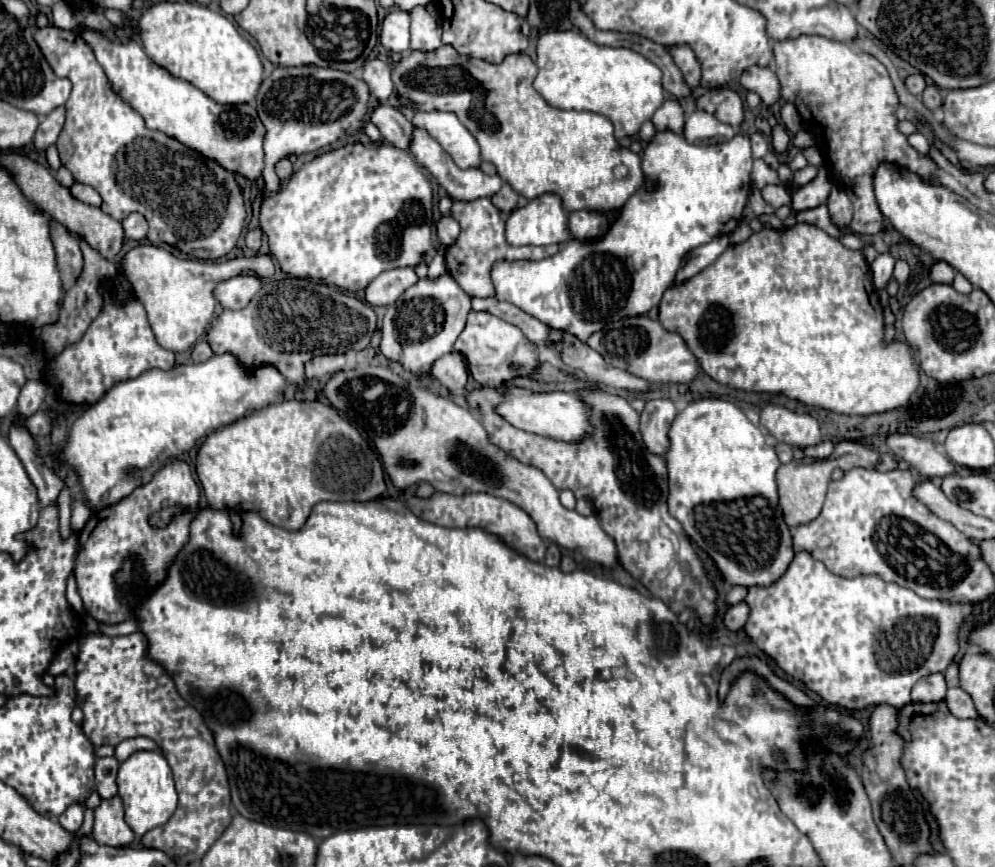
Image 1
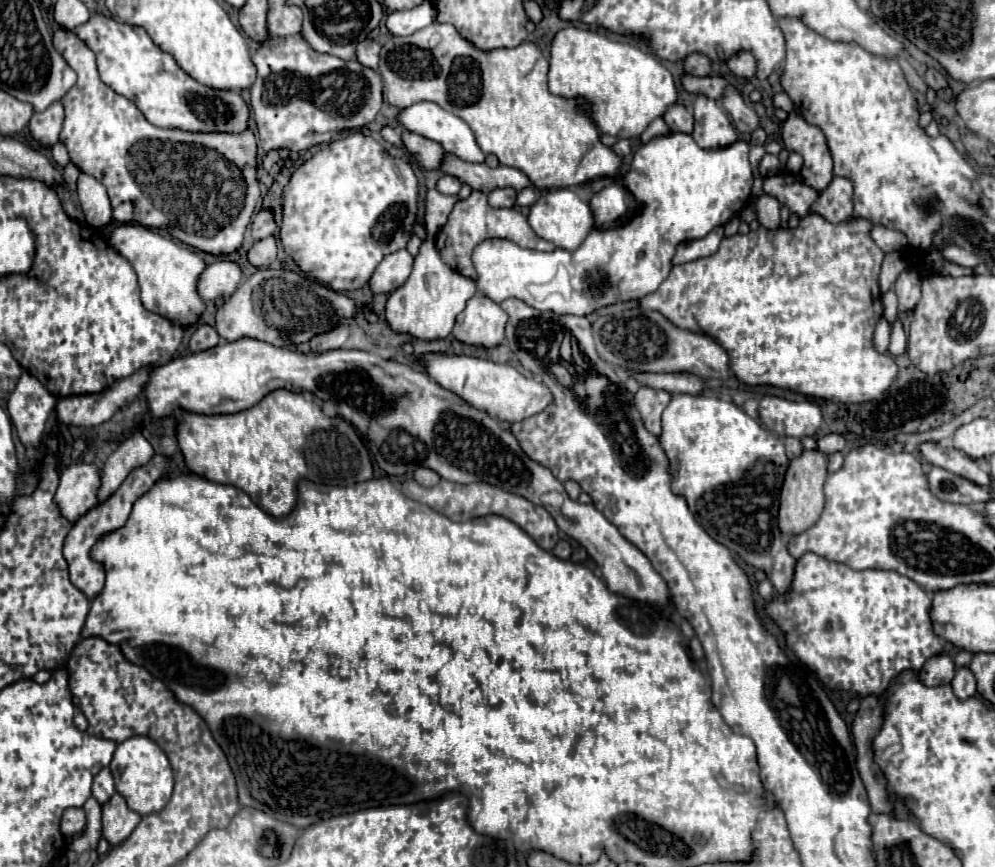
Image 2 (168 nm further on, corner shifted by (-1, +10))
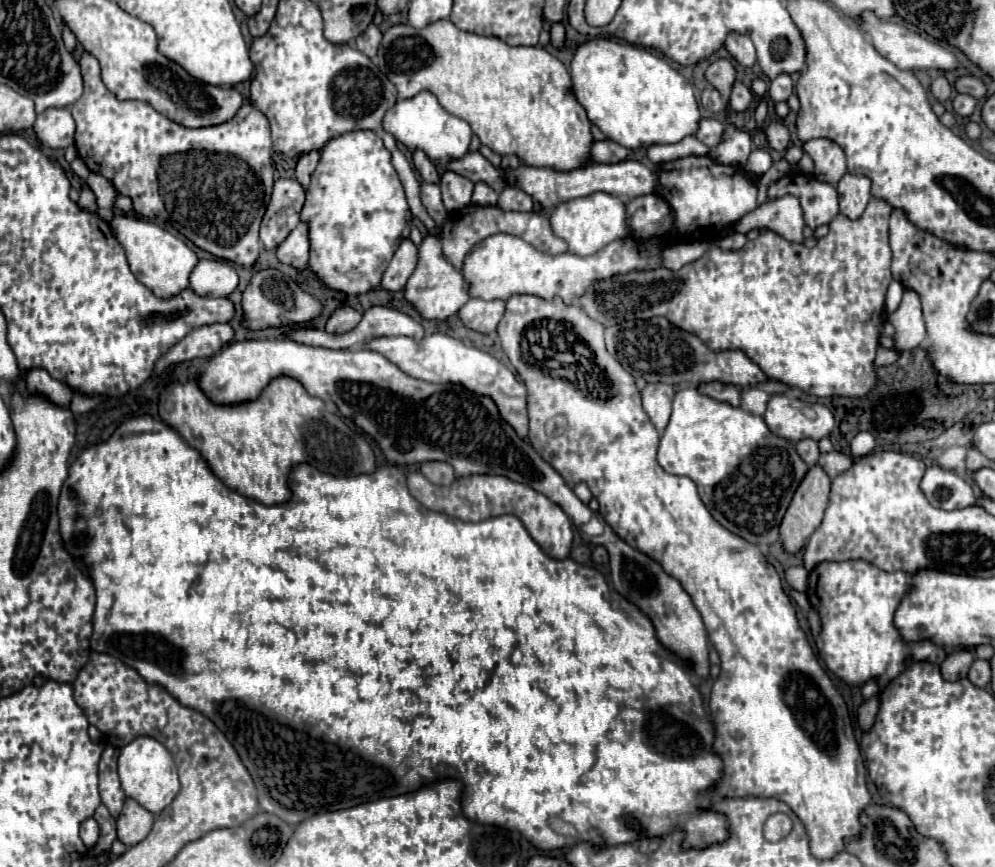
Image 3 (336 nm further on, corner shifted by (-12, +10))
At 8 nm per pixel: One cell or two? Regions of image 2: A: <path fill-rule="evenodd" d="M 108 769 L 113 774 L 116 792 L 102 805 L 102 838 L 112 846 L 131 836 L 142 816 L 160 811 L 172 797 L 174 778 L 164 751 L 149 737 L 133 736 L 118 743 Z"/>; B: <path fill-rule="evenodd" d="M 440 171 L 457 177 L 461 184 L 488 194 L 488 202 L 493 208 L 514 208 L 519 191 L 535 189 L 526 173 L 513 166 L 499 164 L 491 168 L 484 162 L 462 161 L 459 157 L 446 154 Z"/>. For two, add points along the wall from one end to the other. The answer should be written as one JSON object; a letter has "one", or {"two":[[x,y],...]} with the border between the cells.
{"A":{"two":[[116,792],[124,798],[130,808],[142,815]]},"B":{"two":[[517,192],[512,187],[500,187],[495,188],[488,194]]}}

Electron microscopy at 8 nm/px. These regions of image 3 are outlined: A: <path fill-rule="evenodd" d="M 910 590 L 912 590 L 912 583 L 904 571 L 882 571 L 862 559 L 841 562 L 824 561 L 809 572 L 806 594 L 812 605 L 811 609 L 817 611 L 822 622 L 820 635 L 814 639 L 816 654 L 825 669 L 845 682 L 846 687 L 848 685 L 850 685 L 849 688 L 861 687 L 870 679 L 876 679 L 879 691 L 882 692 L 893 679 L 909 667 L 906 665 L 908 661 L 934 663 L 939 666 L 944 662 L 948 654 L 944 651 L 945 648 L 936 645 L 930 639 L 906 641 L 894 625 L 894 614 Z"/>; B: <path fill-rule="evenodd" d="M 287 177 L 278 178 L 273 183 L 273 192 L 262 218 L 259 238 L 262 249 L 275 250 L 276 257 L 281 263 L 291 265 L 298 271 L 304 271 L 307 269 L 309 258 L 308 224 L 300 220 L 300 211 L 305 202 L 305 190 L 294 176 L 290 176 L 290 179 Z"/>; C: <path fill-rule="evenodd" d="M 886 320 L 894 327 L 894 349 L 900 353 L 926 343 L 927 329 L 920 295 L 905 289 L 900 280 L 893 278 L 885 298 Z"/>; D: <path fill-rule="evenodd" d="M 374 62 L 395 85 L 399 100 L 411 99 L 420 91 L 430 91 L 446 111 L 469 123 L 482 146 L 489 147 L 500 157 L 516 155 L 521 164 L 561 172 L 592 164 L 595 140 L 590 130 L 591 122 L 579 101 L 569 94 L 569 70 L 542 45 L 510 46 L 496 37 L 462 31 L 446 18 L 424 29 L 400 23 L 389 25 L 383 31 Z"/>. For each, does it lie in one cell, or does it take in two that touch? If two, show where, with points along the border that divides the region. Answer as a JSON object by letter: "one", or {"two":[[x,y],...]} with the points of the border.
{"A":"one","B":{"two":[[300,221],[275,247],[275,250]]},"C":{"two":[[905,289],[898,306],[887,314]]},"D":"one"}

